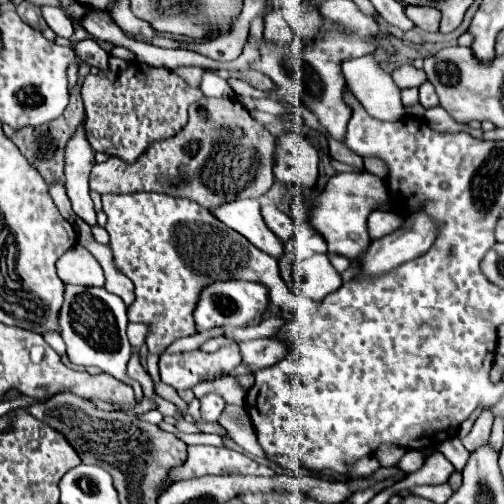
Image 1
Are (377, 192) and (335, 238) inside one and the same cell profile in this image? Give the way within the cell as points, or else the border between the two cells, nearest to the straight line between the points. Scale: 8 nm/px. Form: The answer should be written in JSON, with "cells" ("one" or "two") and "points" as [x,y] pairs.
{"cells":"one","points":[[358,217]]}

